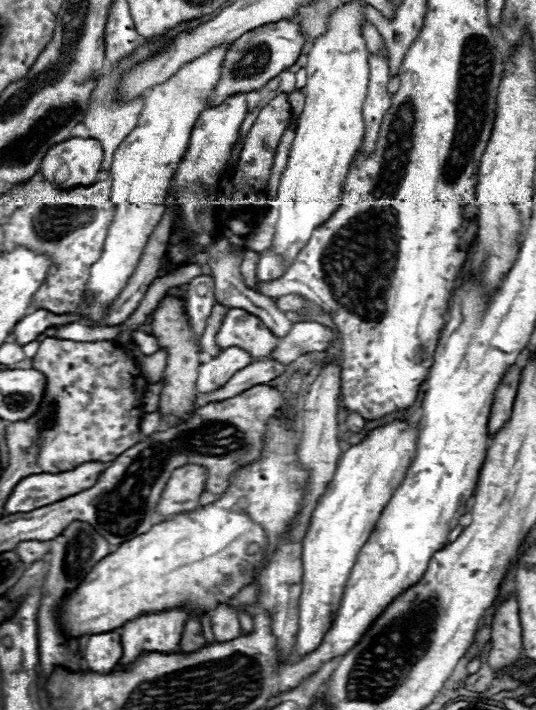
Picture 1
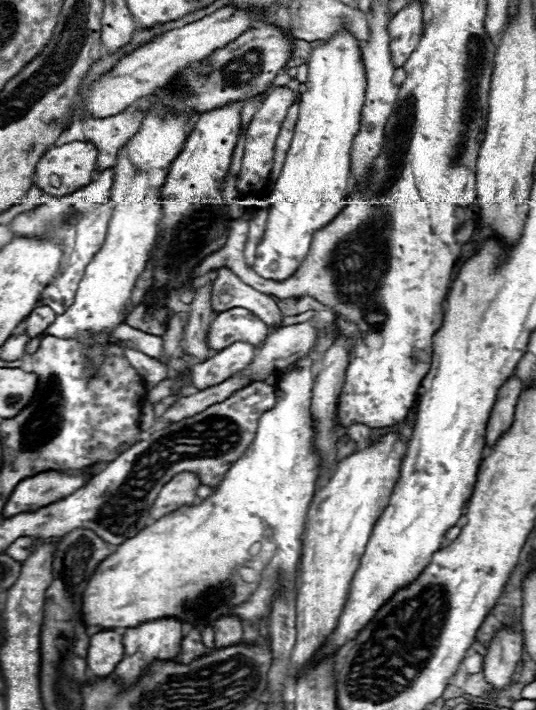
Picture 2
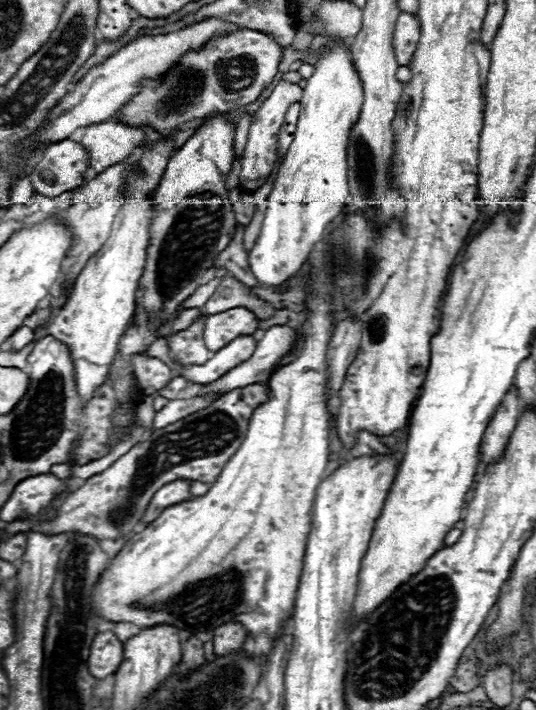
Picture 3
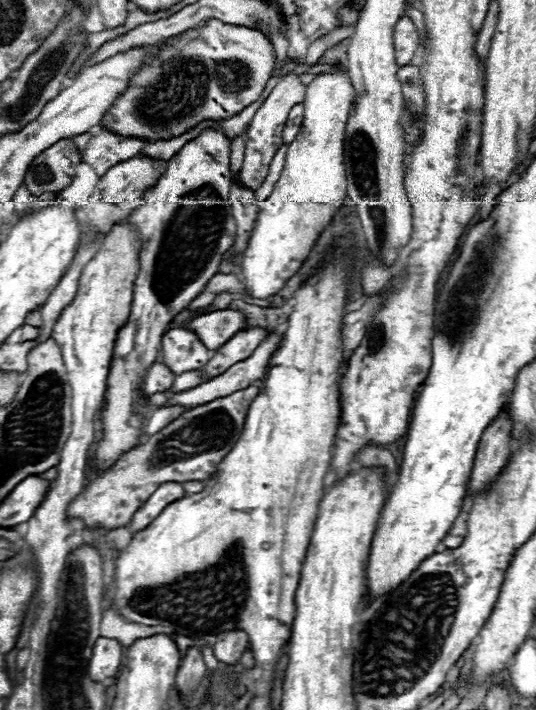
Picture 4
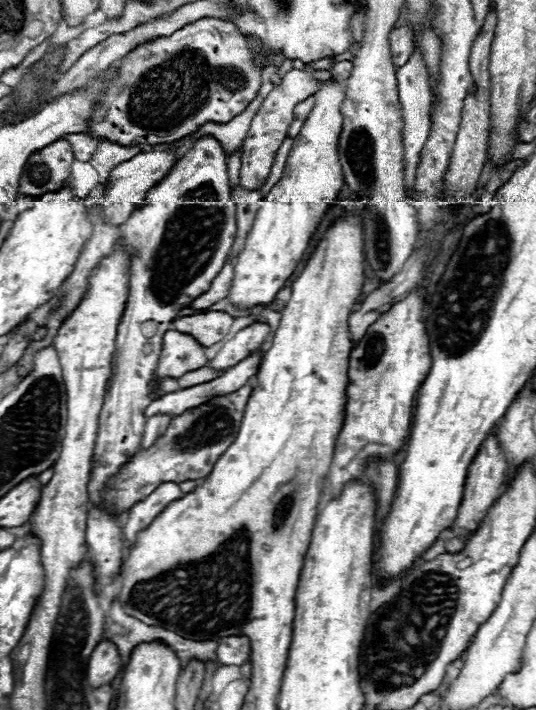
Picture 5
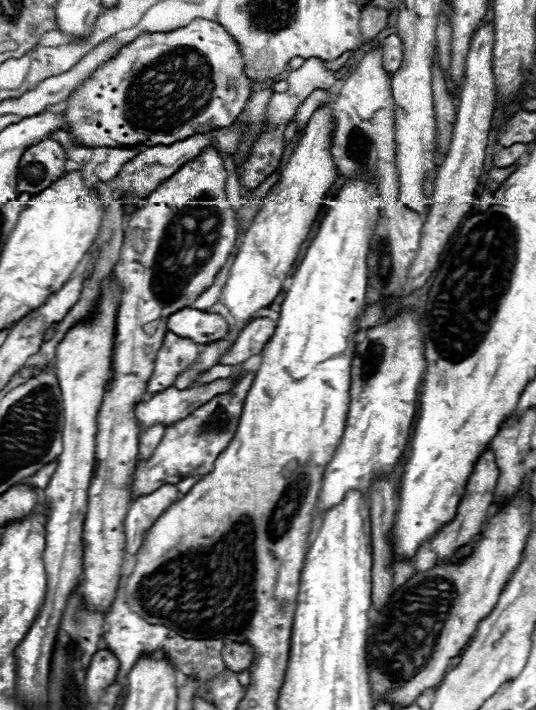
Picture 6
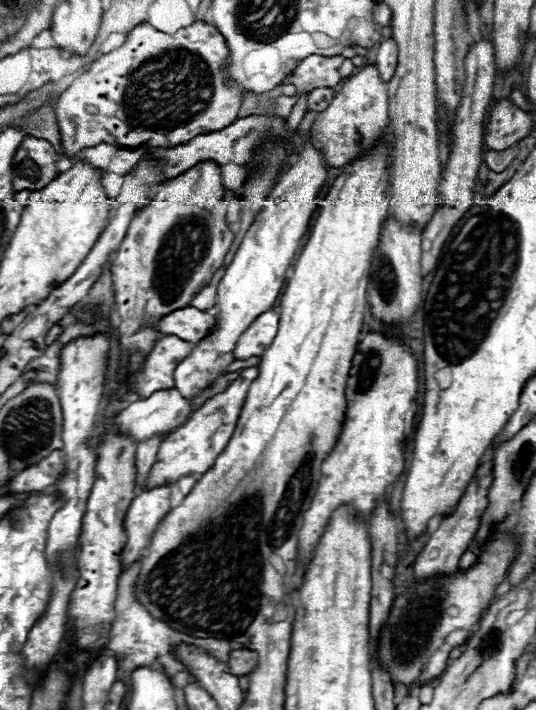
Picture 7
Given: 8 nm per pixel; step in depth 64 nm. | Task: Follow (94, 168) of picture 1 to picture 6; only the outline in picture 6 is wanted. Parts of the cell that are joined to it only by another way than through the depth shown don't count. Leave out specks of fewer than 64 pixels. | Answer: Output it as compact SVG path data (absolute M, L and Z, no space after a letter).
M52 138L30 146L18 168L18 194L36 196L50 188L66 172L66 150Z

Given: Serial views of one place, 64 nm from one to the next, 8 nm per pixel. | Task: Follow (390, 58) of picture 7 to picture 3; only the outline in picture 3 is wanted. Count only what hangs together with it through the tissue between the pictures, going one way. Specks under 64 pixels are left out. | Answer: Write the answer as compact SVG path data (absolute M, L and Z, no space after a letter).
M402 12L394 24L394 36L392 46L396 54L396 62L400 66L406 66L418 46L420 40L420 20L414 14Z

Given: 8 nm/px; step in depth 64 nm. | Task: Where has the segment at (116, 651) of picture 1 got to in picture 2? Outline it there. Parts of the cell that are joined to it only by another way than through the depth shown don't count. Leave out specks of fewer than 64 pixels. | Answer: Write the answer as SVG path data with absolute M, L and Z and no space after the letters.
M102 630L90 638L88 670L98 678L106 678L108 674L114 672L122 656L124 656L122 636L114 630Z

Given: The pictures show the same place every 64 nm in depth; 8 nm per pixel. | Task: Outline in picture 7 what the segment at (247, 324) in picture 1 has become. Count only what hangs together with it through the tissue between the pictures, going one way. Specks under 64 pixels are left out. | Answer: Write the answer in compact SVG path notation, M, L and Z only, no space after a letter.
M186 306L186 308L174 310L168 316L164 316L158 322L158 330L162 334L174 334L182 340L188 340L188 342L196 344L212 332L214 324L216 324L214 316L210 316L202 310L196 310L192 306Z

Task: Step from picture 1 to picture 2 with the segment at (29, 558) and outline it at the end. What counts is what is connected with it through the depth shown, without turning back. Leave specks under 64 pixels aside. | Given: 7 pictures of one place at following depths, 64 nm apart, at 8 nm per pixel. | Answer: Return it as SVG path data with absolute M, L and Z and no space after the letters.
M18 538L18 540L14 540L14 542L8 546L8 550L6 550L4 554L16 558L18 562L24 562L24 560L28 558L34 542L36 542L36 540L32 540L32 538Z

